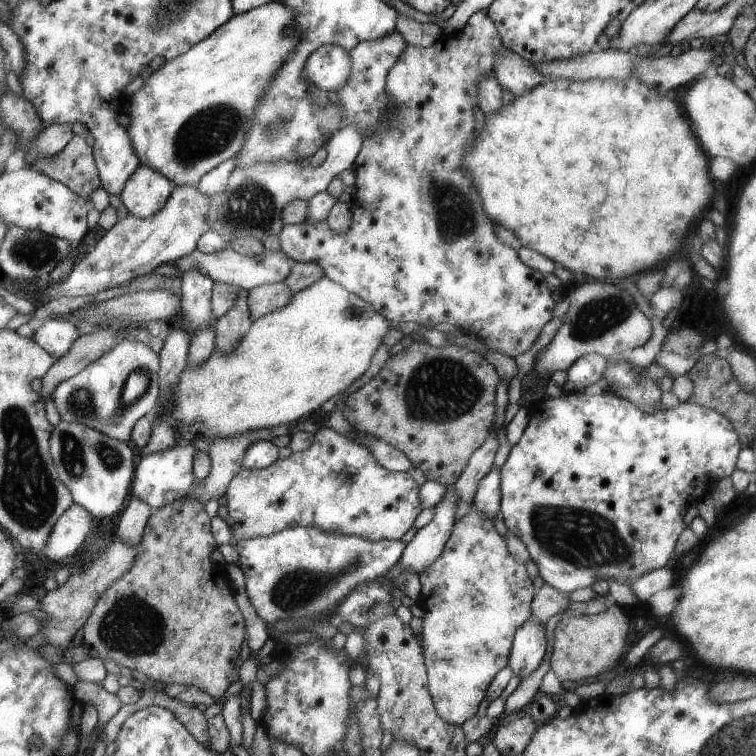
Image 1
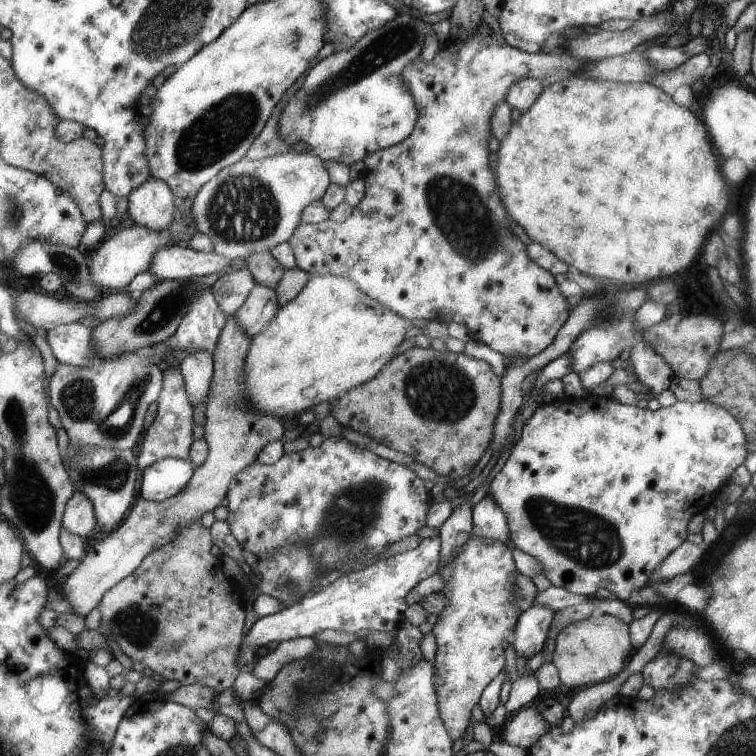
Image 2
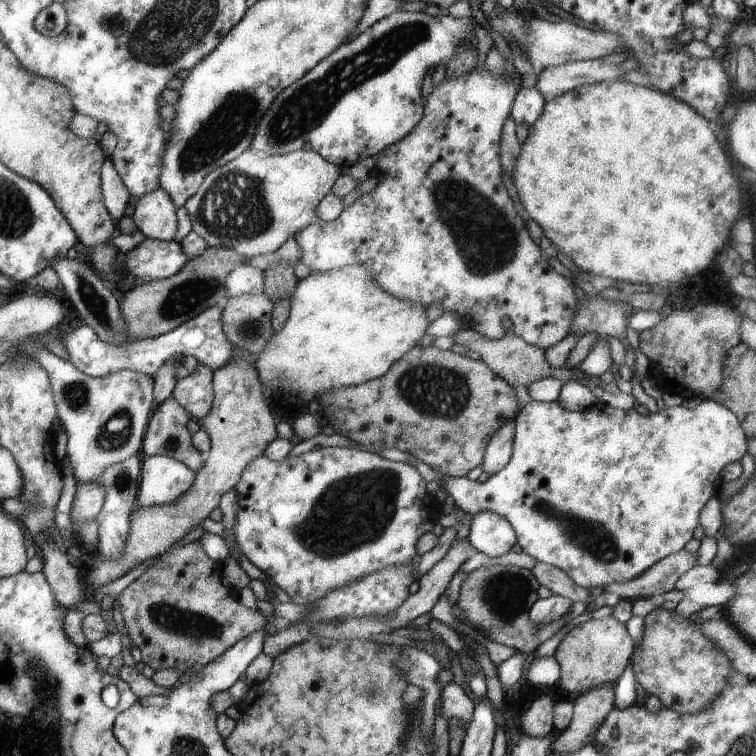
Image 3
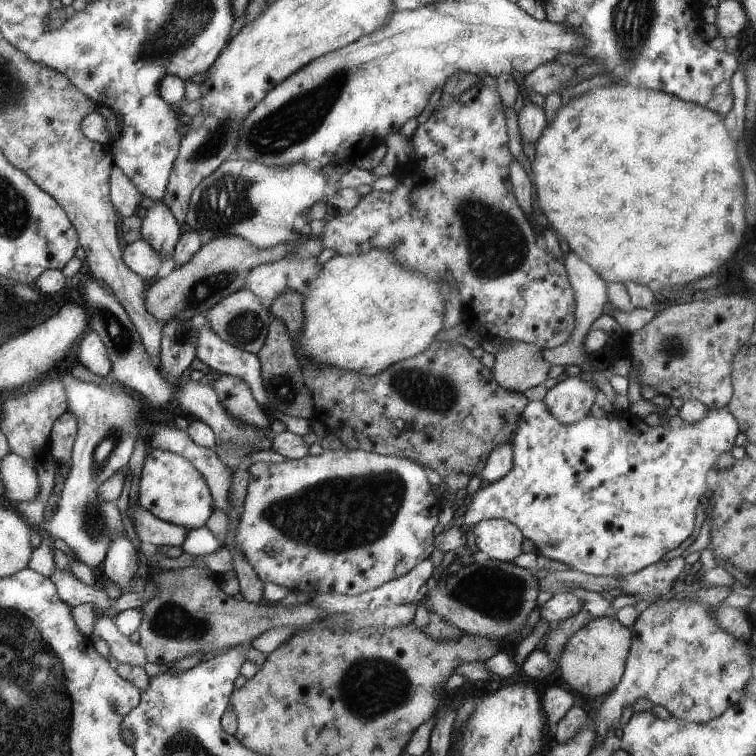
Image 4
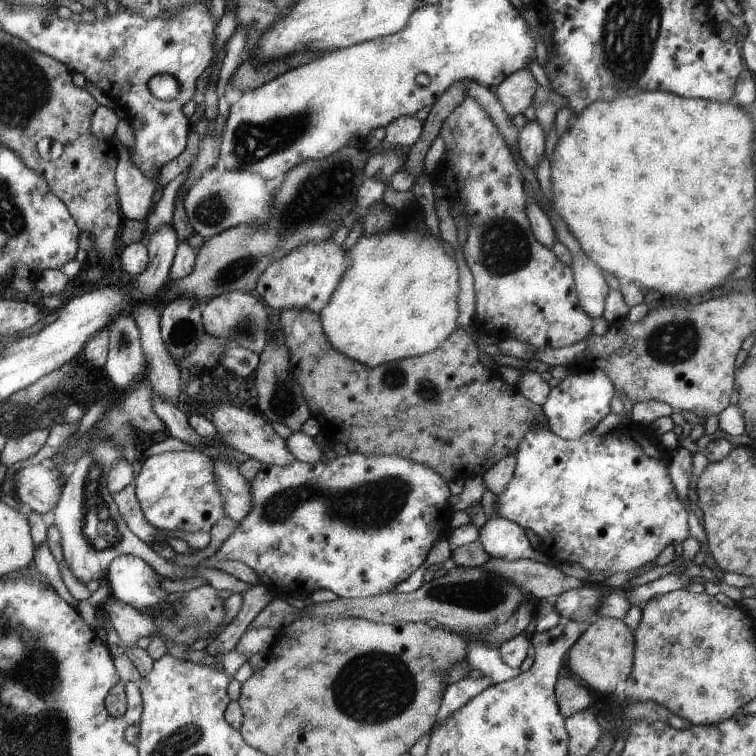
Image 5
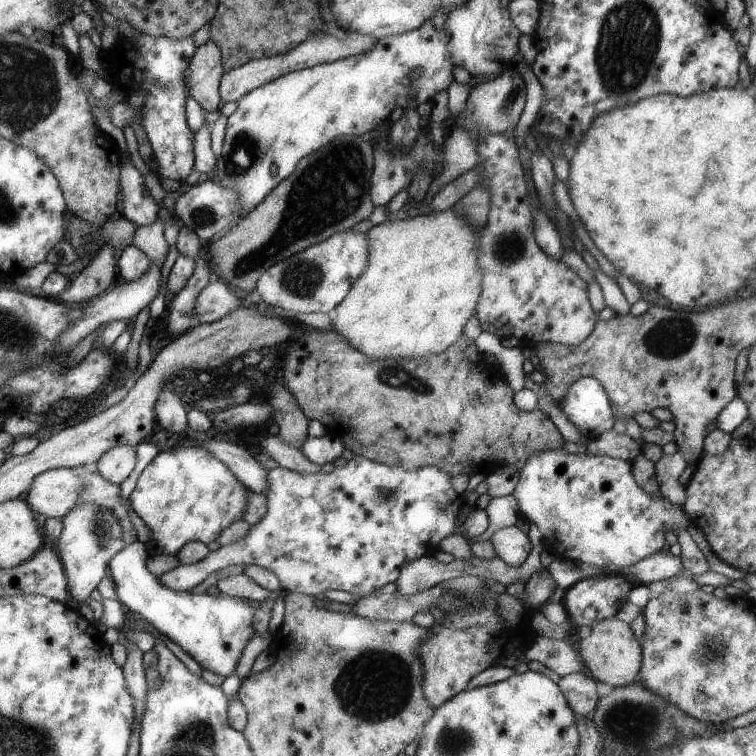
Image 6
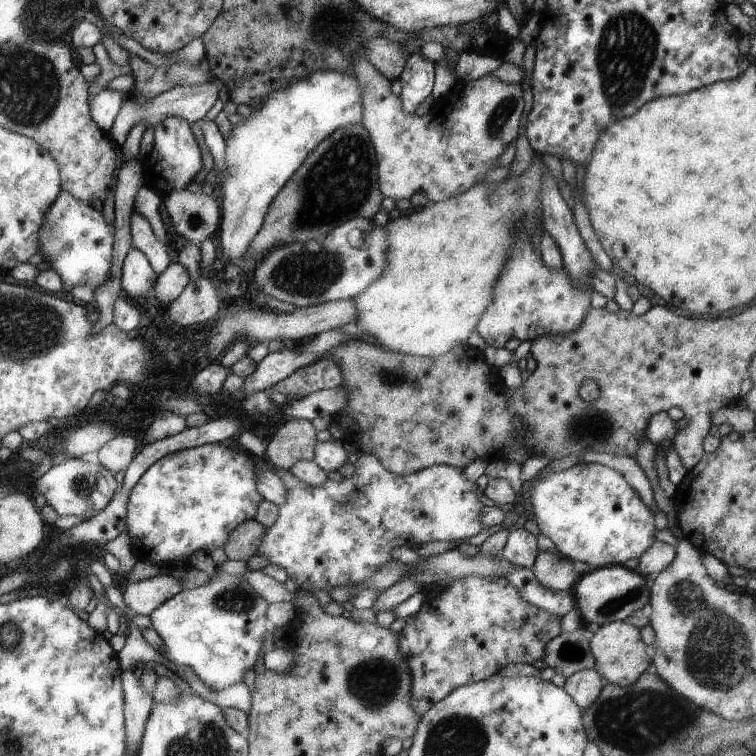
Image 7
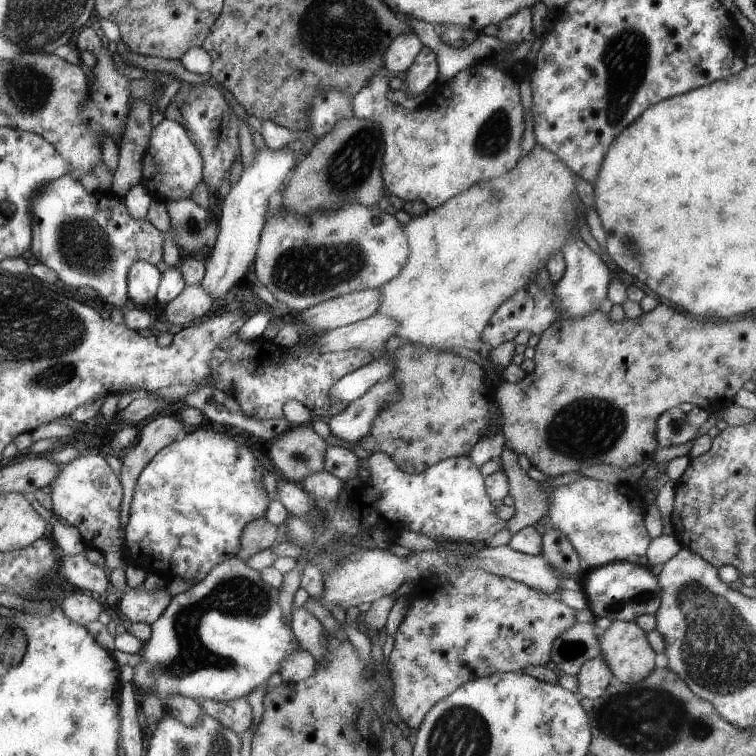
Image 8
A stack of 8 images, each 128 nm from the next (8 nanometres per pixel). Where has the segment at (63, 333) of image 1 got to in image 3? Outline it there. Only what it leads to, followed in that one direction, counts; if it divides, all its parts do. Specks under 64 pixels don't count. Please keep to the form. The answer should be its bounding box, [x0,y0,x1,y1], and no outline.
[63,304,234,377]

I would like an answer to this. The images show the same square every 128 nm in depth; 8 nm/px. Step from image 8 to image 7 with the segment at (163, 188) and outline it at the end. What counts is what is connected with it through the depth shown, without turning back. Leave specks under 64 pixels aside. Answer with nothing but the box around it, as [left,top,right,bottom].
[141,116,201,197]

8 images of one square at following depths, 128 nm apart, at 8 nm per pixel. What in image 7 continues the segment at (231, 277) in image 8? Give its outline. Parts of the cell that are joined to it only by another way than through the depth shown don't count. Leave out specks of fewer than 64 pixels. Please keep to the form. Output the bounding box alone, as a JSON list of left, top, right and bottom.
[219,67,362,260]

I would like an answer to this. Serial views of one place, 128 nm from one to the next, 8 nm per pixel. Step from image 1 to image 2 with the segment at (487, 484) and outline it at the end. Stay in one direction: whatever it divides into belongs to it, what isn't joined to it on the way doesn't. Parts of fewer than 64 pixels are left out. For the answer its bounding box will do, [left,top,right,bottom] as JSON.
[471,492,510,544]

